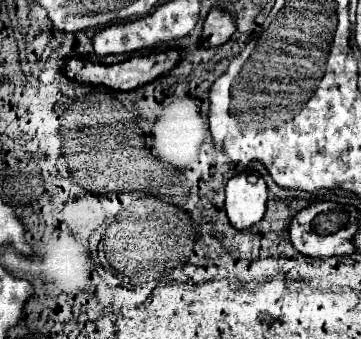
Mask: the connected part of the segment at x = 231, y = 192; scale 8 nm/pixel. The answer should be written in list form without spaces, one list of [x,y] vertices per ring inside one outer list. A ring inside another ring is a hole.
[[[244,171],[226,185],[226,213],[236,229],[248,229],[266,213],[268,185],[262,175]]]

